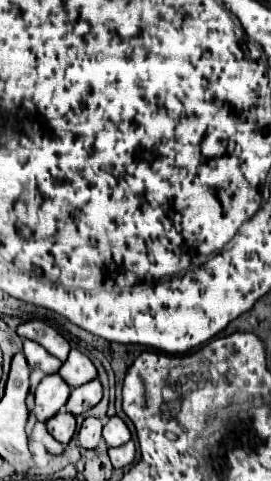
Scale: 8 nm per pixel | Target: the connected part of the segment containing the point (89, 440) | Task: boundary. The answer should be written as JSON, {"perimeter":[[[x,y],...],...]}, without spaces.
{"perimeter":[[[87,417],[79,429],[79,443],[81,447],[85,449],[95,449],[101,441],[101,429],[103,429],[103,419],[97,419],[97,417]]]}

